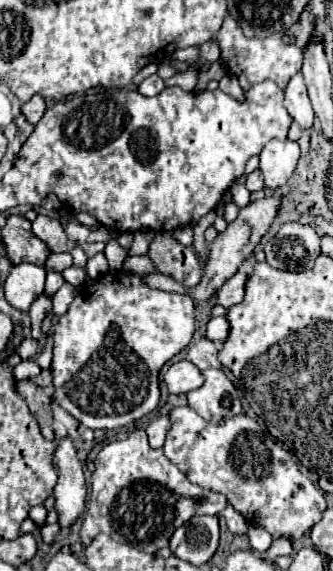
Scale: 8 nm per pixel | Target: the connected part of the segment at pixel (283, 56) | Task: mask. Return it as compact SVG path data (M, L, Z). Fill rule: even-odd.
M228 16L216 34L216 40L222 48L222 60L226 62L226 68L230 74L234 74L240 80L240 86L248 90L252 84L258 84L260 80L274 80L280 88L288 84L288 76L294 76L302 68L302 56L304 48L298 48L294 44L284 44L282 34L272 34L266 38L246 38L240 32L240 26L232 16Z

